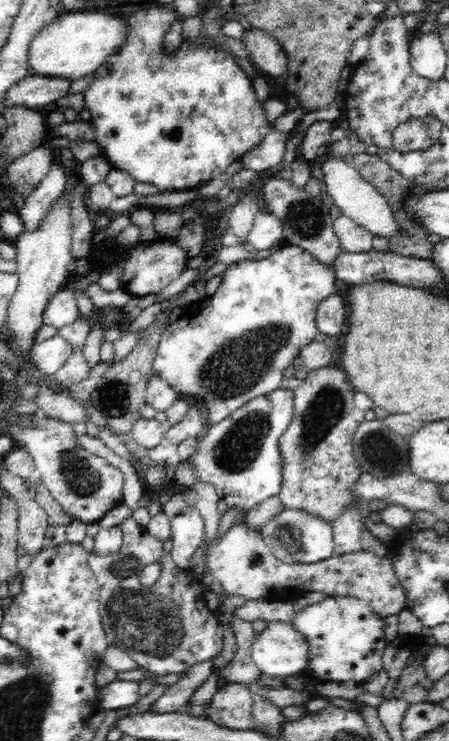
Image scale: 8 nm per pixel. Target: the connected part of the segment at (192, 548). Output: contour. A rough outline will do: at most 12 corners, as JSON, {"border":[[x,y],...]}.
{"border":[[180,492],[163,512],[170,520],[173,561],[190,571],[205,538],[203,517]]}

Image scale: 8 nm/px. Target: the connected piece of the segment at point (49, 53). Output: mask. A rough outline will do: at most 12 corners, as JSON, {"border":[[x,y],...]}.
{"border":[[60,11],[29,44],[28,70],[70,82],[122,44],[126,19]]}

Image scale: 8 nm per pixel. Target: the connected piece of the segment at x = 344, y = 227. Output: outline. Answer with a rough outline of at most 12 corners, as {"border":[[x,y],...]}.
{"border":[[344,215],[334,219],[343,252],[370,252],[374,235]]}

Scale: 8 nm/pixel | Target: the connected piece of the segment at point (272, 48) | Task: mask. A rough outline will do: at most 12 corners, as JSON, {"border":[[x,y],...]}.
{"border":[[250,27],[242,38],[263,74],[286,76],[288,59],[269,34]]}

